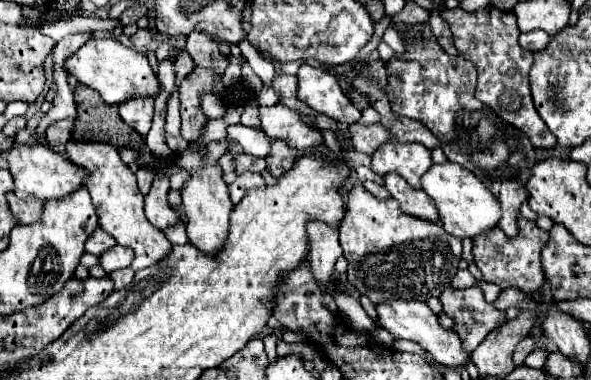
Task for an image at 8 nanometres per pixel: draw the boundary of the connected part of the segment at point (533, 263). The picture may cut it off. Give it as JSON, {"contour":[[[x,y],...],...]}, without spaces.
{"contour":[[[519,216],[519,234],[515,238],[507,238],[503,230],[495,226],[495,230],[487,230],[487,234],[479,234],[473,238],[473,256],[475,264],[483,274],[483,280],[497,284],[501,290],[505,288],[521,288],[523,292],[537,292],[543,284],[543,268],[541,268],[541,250],[547,242],[549,234],[541,230],[533,220]]]}

